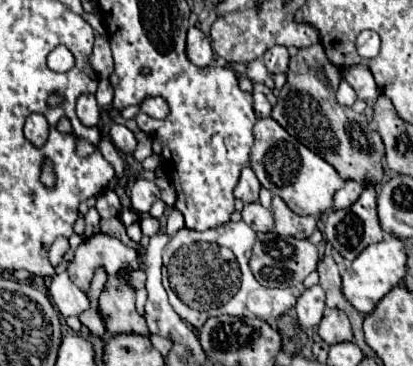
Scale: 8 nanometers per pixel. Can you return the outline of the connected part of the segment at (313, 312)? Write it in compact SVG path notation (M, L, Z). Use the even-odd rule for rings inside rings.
M315 285L311 289L305 289L305 293L297 299L297 317L301 327L317 327L323 319L325 309L325 291Z

